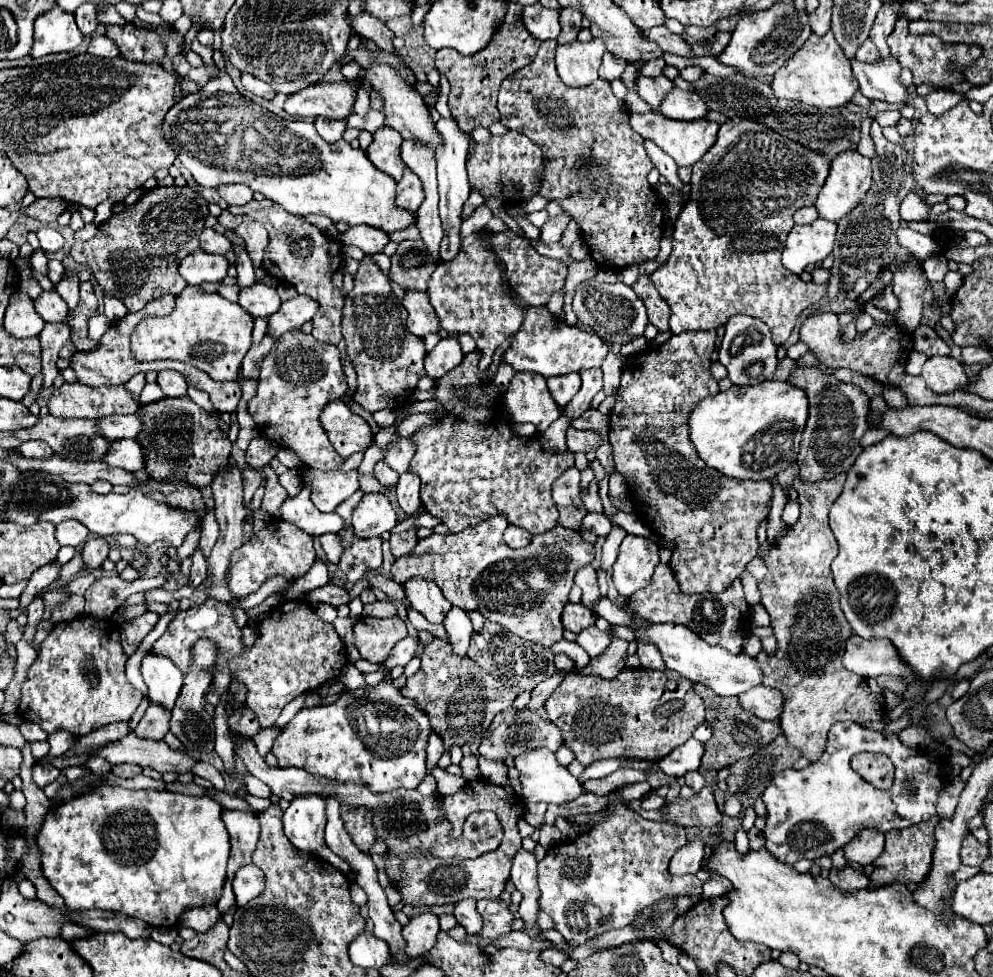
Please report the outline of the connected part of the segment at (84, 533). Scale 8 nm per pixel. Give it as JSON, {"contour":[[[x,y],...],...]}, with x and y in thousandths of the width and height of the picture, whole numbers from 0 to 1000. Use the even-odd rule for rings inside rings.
{"contour":[[[64,533],[56,539],[56,552],[60,558],[70,558],[70,560],[79,560],[89,552],[89,541],[87,537],[79,535],[79,533]]]}

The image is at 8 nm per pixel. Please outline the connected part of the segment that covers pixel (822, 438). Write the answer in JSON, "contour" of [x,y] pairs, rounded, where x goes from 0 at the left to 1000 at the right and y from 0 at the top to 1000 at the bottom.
{"contour":[[[802,374],[794,386],[794,392],[808,396],[816,410],[814,433],[808,443],[804,464],[804,478],[808,492],[820,494],[852,484],[862,472],[862,468],[868,464],[866,449],[874,439],[876,406],[864,394],[844,390],[840,388],[840,384],[814,374]]]}

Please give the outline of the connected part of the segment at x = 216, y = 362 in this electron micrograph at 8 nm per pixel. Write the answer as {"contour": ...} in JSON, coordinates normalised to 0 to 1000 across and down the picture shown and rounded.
{"contour":[[[187,294],[179,302],[175,320],[167,324],[147,324],[133,341],[135,363],[139,369],[177,367],[191,372],[218,390],[236,390],[240,376],[254,353],[256,324],[240,310],[226,306],[222,300],[205,300],[199,294]]]}

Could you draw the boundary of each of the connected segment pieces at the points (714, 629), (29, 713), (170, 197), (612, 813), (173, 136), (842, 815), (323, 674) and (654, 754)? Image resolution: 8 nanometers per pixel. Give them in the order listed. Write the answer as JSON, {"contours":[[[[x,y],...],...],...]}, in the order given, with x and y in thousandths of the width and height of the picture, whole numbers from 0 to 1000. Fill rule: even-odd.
{"contours":[[[[663,578],[659,584],[659,595],[642,605],[636,613],[632,613],[636,623],[642,625],[642,629],[651,632],[659,638],[687,638],[695,642],[699,648],[703,648],[709,656],[717,660],[725,660],[733,664],[735,668],[747,666],[747,654],[755,648],[755,634],[753,634],[753,617],[749,613],[747,597],[741,593],[731,605],[727,607],[707,607],[707,609],[691,609],[683,603],[683,597],[677,589],[677,582],[673,578]]],[[[85,629],[56,638],[42,656],[38,672],[22,699],[18,732],[24,738],[38,740],[46,750],[64,746],[75,754],[89,752],[115,738],[129,738],[141,722],[143,709],[127,697],[127,675],[115,636]]],[[[155,191],[147,195],[139,208],[125,210],[121,218],[113,220],[99,232],[99,238],[91,247],[77,247],[70,255],[70,261],[77,269],[89,271],[101,290],[101,294],[123,306],[131,320],[141,318],[155,304],[163,304],[163,300],[181,300],[189,290],[181,284],[179,271],[183,263],[199,255],[199,243],[205,234],[205,222],[209,220],[209,208],[203,200],[193,195],[191,191]]],[[[651,799],[647,801],[634,801],[624,806],[622,810],[612,812],[612,824],[608,828],[606,840],[598,842],[598,846],[590,853],[580,855],[576,861],[564,861],[562,865],[554,867],[550,877],[542,883],[542,906],[544,906],[544,920],[542,926],[546,932],[550,932],[558,949],[566,955],[566,959],[574,965],[590,965],[614,951],[626,951],[634,947],[645,932],[651,928],[661,926],[667,920],[679,920],[685,916],[695,916],[701,918],[703,922],[707,920],[707,902],[701,896],[675,896],[675,879],[679,873],[691,865],[691,851],[685,844],[675,844],[675,842],[661,842],[661,840],[651,840],[642,832],[636,830],[632,824],[636,818],[647,818],[649,814],[655,812],[655,803]]],[[[222,75],[220,81],[211,81],[203,93],[187,97],[181,105],[177,105],[165,120],[163,134],[183,169],[203,191],[244,187],[250,189],[254,195],[262,195],[268,204],[282,208],[288,216],[296,220],[308,222],[324,218],[336,228],[346,226],[352,232],[367,228],[391,241],[421,228],[419,218],[399,212],[399,185],[389,177],[381,175],[365,153],[354,153],[348,144],[328,146],[318,136],[314,124],[288,124],[272,116],[270,112],[264,112],[260,105],[248,101],[228,75]],[[310,157],[318,157],[312,169]]],[[[860,738],[842,740],[834,750],[834,763],[828,777],[816,781],[808,789],[792,787],[783,791],[769,808],[767,820],[773,830],[769,846],[771,869],[781,879],[798,885],[806,879],[836,877],[870,849],[894,853],[898,849],[910,849],[937,840],[945,834],[943,822],[947,810],[951,808],[951,791],[953,783],[947,777],[935,775],[931,767],[908,763],[900,750],[878,748]],[[868,769],[890,771],[896,775],[902,785],[902,795],[896,808],[882,808],[856,785],[856,775]],[[910,797],[918,797],[922,814],[910,812]]],[[[209,613],[201,621],[181,625],[169,640],[165,650],[155,658],[155,666],[171,672],[181,687],[189,685],[191,664],[197,654],[216,654],[220,673],[224,670],[232,679],[234,693],[240,693],[250,703],[248,722],[258,730],[264,744],[274,744],[284,724],[306,707],[318,707],[322,701],[342,693],[348,670],[346,658],[336,640],[326,638],[306,615],[286,615],[266,636],[260,638],[260,654],[254,664],[247,664],[244,647],[238,640],[235,623],[218,613]]],[[[626,685],[616,697],[604,691],[586,691],[574,687],[550,715],[552,736],[566,748],[568,763],[592,785],[604,777],[632,775],[665,779],[689,758],[709,738],[709,718],[699,707],[699,699],[683,689],[659,689],[655,685]],[[687,715],[689,724],[673,736],[659,734],[659,726],[671,718]]]]}

